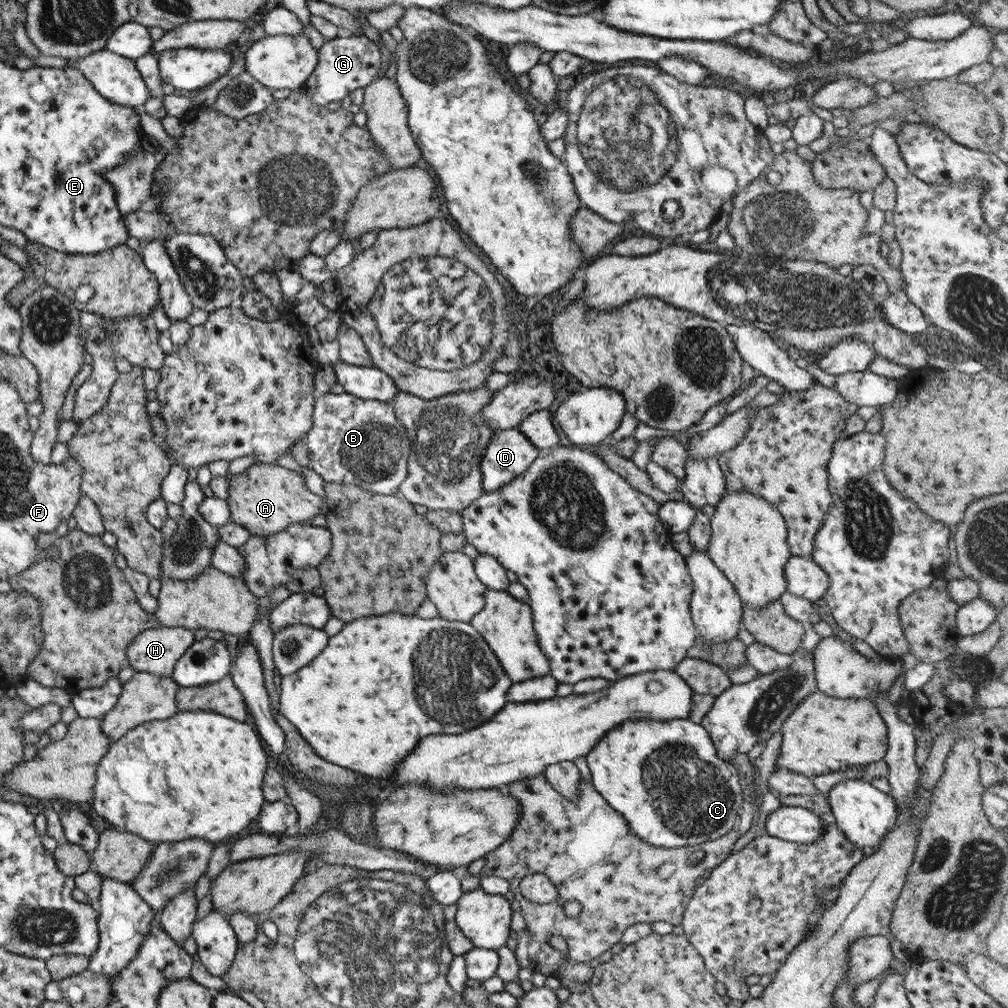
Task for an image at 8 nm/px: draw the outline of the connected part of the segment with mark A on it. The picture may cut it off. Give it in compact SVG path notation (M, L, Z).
M252 464L241 474L231 476L226 501L230 522L257 536L276 534L293 523L307 523L326 509L324 498L307 489L299 472L273 464Z

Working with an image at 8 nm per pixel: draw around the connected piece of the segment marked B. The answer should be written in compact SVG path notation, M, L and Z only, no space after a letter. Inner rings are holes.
M323 394L314 401L313 426L305 434L303 442L307 449L307 468L317 473L323 482L355 484L369 492L393 494L399 484L407 477L407 456L409 456L409 437L406 430L394 417L391 403L377 400L364 400L351 394Z

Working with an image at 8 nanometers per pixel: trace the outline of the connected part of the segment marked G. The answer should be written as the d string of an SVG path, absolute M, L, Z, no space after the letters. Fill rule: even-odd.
M363 34L324 41L317 50L317 66L314 66L302 89L317 105L326 106L329 102L343 100L353 90L364 88L374 80L380 66L380 55L376 43L368 40Z

